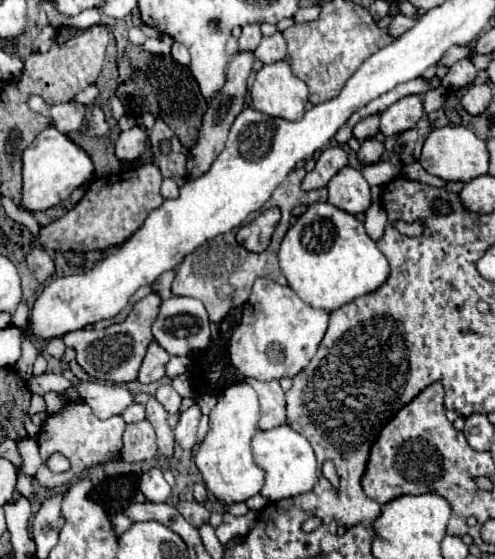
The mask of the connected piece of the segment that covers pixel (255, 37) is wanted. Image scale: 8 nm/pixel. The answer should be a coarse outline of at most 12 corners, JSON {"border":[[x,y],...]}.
{"border":[[244,25],[240,51],[254,51],[262,39],[260,25]]}

